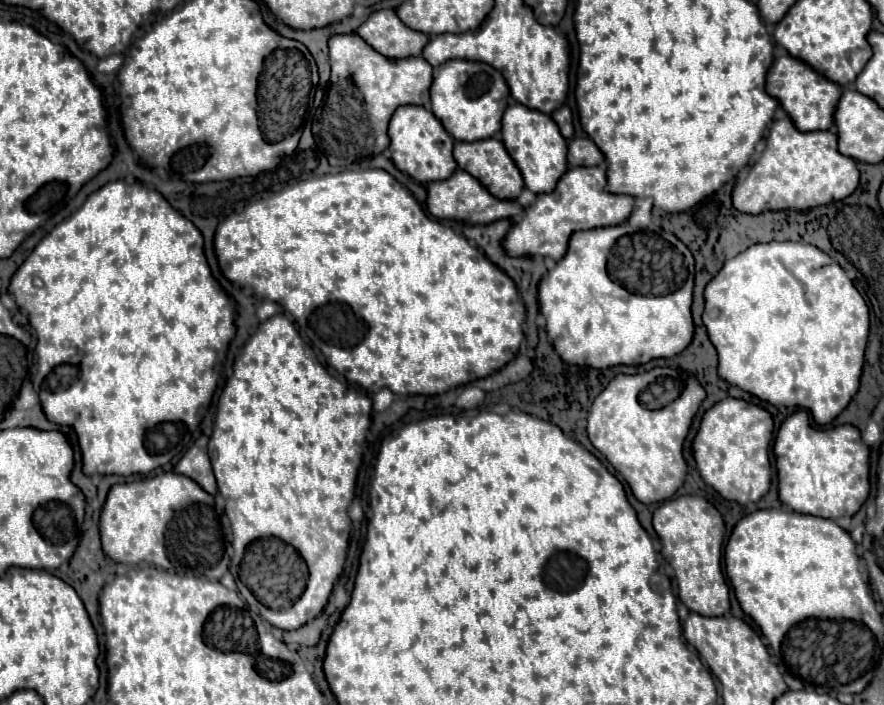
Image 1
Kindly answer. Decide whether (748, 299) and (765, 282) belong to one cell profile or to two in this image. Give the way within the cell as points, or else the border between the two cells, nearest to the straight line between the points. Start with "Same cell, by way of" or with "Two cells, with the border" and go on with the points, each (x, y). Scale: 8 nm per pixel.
Same cell, by way of (756, 291)

